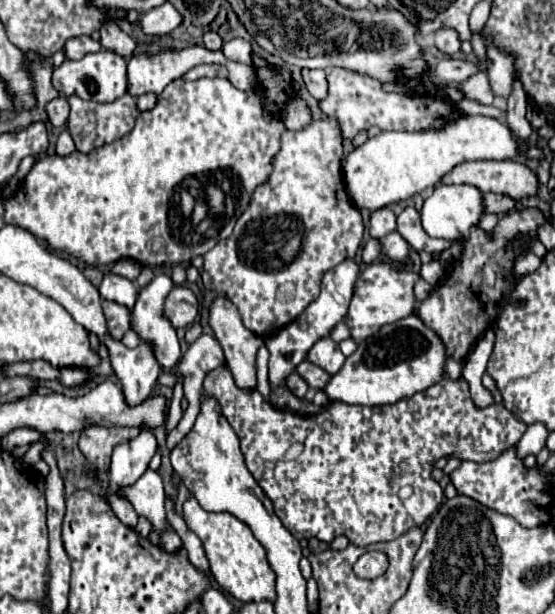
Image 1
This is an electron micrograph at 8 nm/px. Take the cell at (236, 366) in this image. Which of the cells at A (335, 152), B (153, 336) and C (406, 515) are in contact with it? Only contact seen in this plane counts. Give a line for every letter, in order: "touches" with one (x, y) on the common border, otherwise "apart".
A: touches (240, 315)
B: apart
C: touches (234, 378)

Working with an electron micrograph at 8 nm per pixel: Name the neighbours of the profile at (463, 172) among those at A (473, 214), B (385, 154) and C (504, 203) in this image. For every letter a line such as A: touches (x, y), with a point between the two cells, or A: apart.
A: touches (463, 183)
B: touches (472, 160)
C: touches (501, 193)

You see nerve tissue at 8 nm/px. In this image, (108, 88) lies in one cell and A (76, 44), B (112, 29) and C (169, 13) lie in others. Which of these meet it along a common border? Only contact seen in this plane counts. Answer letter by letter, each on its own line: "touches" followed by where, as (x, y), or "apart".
A: touches (83, 55)
B: touches (115, 52)
C: apart

